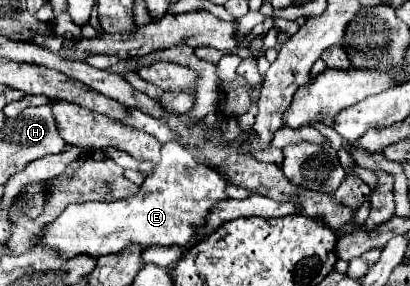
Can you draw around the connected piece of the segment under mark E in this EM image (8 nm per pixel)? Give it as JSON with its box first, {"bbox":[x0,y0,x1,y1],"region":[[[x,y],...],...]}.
{"bbox":[38,143,224,261],"region":[[[166,143],[162,147],[162,159],[152,169],[152,175],[140,185],[132,197],[116,201],[86,201],[70,205],[56,221],[48,223],[40,235],[38,245],[56,251],[56,257],[68,261],[78,255],[102,257],[122,251],[128,243],[140,245],[186,245],[192,233],[204,225],[208,211],[224,195],[224,179],[198,163],[178,143]]]}

